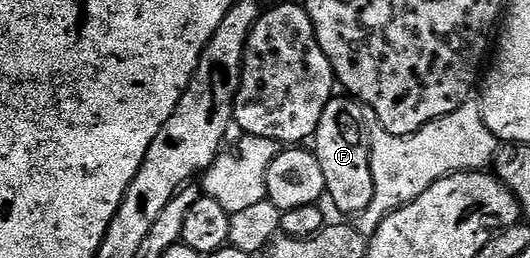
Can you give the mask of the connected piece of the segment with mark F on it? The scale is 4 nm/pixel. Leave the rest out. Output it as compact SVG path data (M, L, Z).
M350 96L332 97L313 139L313 153L321 164L325 176L325 194L343 214L358 216L365 214L369 204L373 204L373 172L371 171L371 139L368 127L363 127L365 110L356 99Z

